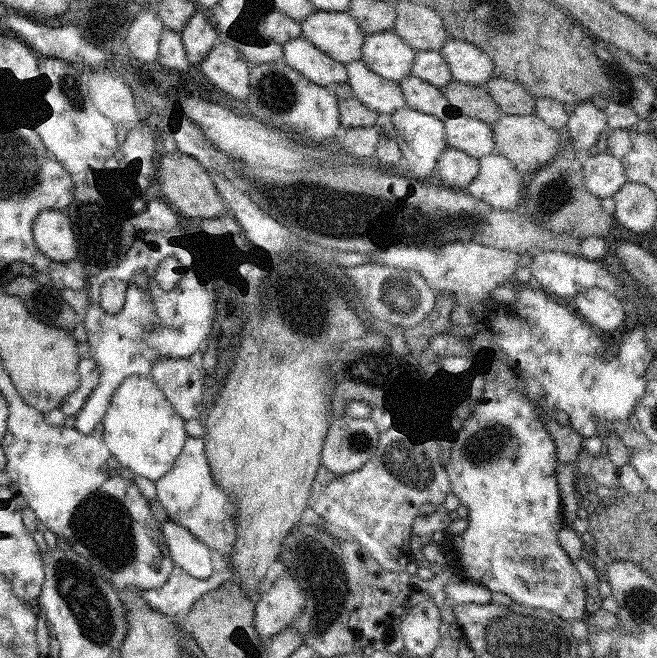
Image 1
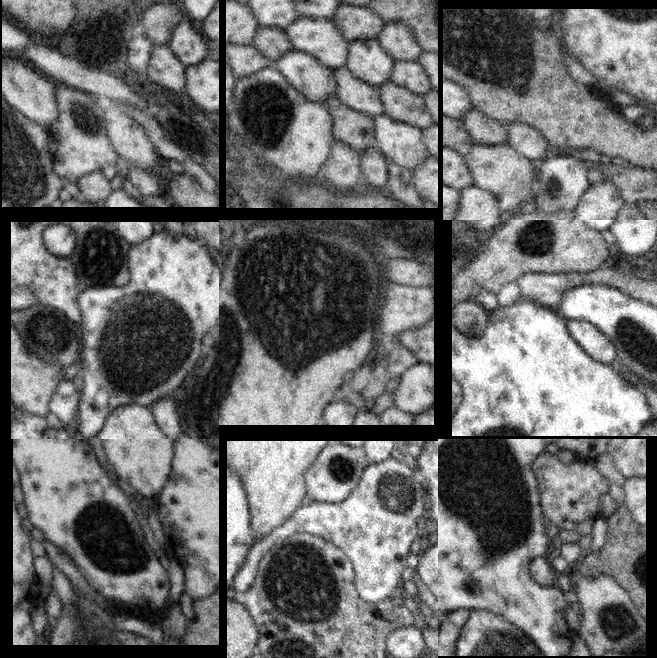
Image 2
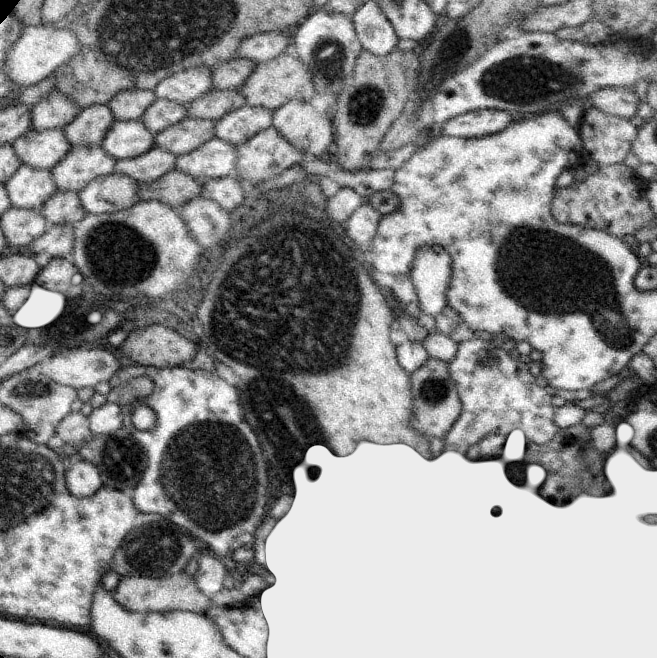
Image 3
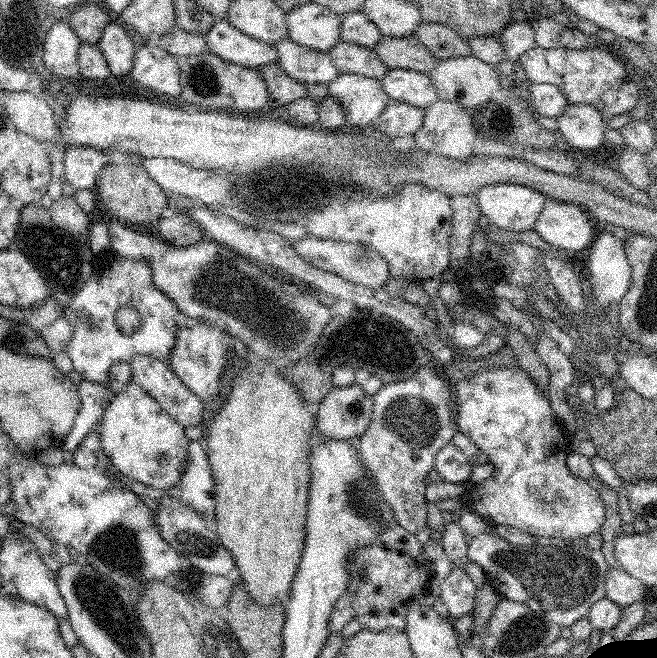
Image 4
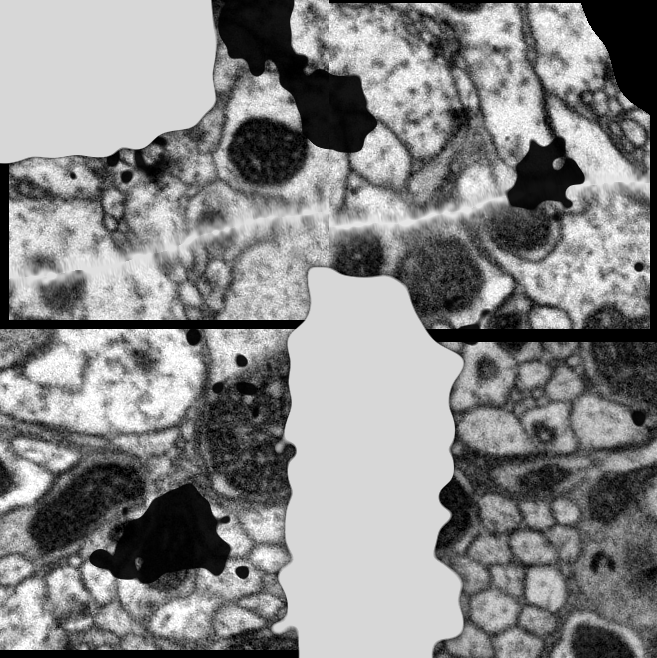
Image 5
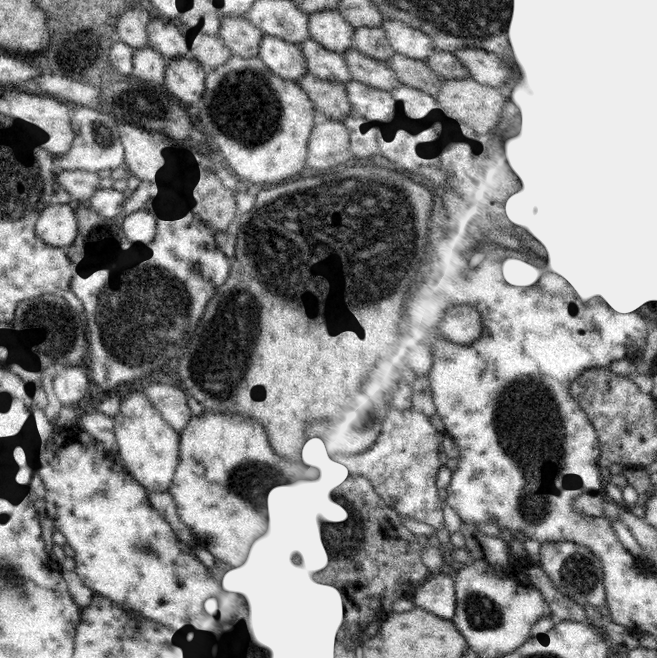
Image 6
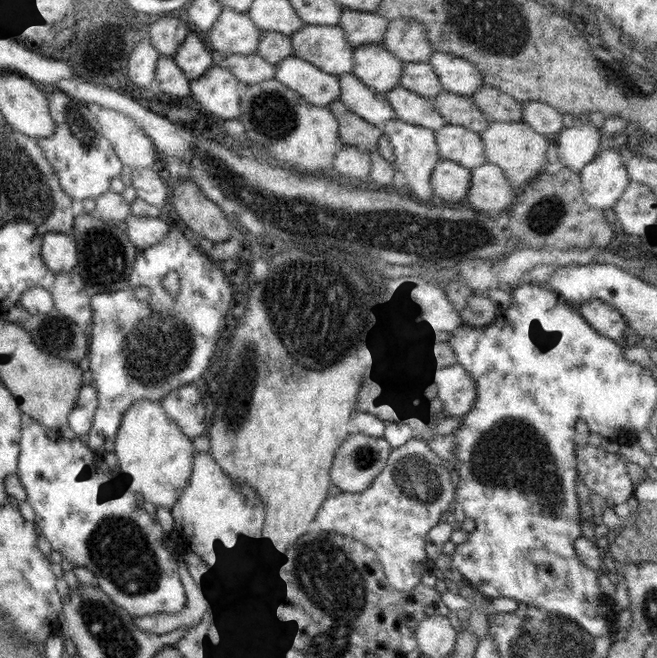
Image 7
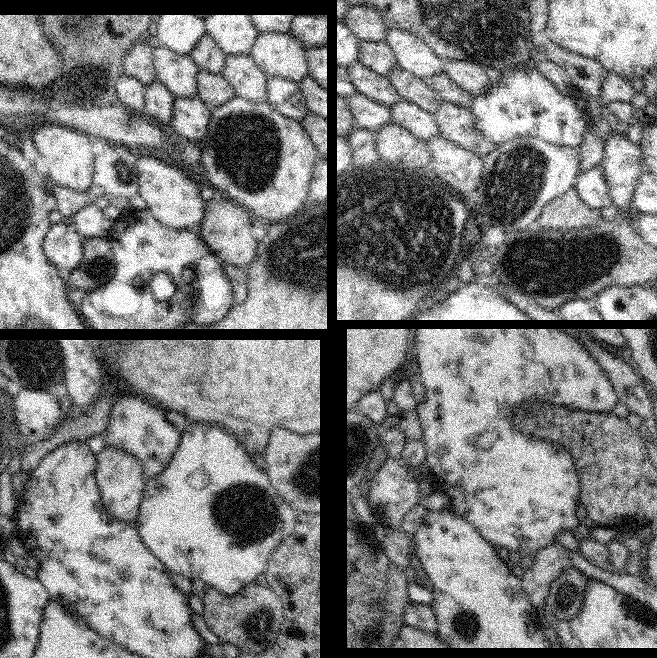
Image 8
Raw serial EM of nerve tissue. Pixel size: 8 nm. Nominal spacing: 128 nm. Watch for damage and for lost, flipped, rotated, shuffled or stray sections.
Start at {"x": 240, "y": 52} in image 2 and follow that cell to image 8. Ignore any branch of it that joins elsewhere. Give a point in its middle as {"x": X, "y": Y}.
{"x": 212, "y": 91}

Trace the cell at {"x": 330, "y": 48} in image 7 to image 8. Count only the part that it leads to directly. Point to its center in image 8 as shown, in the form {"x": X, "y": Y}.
{"x": 278, "y": 55}

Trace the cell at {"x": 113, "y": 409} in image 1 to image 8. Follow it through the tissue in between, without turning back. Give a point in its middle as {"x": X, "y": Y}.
{"x": 121, "y": 482}

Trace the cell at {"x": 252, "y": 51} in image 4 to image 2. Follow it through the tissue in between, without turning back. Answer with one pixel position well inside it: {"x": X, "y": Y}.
{"x": 314, "y": 83}

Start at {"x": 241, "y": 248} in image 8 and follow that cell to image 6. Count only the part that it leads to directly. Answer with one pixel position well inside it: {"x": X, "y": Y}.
{"x": 213, "y": 205}

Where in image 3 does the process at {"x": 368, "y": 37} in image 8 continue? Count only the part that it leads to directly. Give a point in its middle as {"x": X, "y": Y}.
{"x": 128, "y": 106}

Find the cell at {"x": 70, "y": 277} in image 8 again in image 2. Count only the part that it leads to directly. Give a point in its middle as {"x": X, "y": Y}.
{"x": 99, "y": 251}

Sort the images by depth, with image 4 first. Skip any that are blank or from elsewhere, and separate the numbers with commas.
4, 1, 7, 2, 3, 6, 5, 8

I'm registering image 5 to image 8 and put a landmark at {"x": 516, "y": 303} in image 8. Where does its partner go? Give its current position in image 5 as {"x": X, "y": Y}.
{"x": 117, "y": 436}

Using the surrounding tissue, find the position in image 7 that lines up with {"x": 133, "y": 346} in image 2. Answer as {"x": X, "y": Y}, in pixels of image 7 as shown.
{"x": 142, "y": 351}

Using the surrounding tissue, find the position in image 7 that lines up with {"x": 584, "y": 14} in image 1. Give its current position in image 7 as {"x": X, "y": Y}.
{"x": 582, "y": 19}

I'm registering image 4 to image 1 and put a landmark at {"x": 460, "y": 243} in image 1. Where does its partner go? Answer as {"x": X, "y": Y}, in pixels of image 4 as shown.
{"x": 412, "y": 198}

